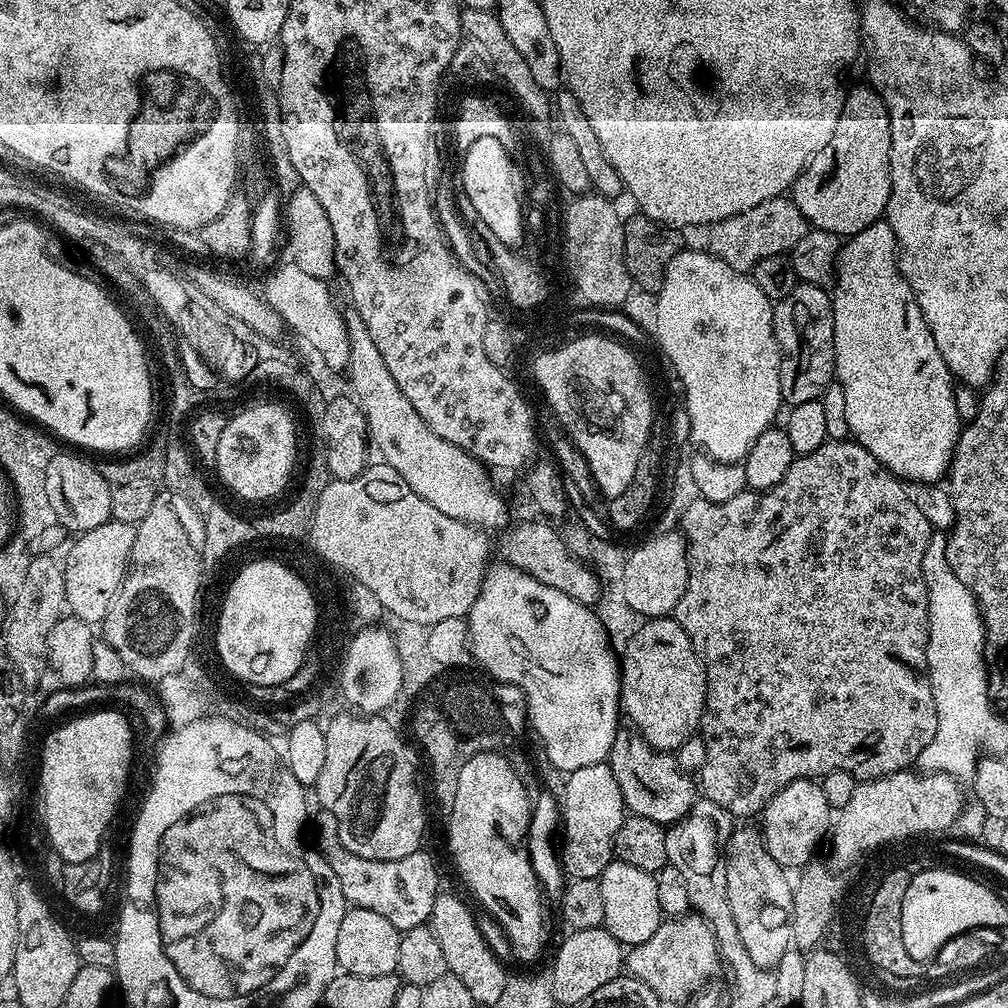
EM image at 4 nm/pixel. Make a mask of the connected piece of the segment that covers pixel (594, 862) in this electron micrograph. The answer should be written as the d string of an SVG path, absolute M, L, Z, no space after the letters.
M605 762L594 766L582 766L582 770L567 773L562 796L562 847L559 859L565 877L573 880L595 880L614 859L614 834L622 826L626 815L622 790L618 790L618 778L614 778L612 765Z

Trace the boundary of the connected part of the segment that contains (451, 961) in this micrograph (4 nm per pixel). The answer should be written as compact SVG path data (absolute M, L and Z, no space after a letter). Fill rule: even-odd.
M441 894L434 902L430 927L434 938L438 938L438 943L442 946L442 954L446 954L449 973L456 976L458 982L466 986L466 990L470 990L473 1005L499 1005L502 989L506 987L509 973L504 972L499 958L492 953L492 948L488 945L487 938L480 933L471 910L458 897Z

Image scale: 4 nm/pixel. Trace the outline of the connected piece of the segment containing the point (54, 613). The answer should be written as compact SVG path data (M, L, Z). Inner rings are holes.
M50 560L34 562L24 582L20 600L10 606L13 620L8 621L4 628L4 650L23 672L18 671L23 677L33 677L32 674L47 663L51 627L61 619L66 607L64 571L56 570Z

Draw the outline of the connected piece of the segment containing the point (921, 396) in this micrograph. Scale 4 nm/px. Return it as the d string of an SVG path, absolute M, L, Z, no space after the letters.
M887 219L876 220L839 245L830 295L836 355L834 380L842 386L842 394L846 394L846 422L850 422L851 439L870 450L878 463L905 482L935 485L943 481L962 427L954 377L942 354L938 354L934 334L930 334L930 326L900 272L896 235L890 230Z

